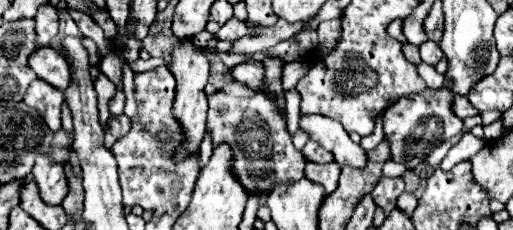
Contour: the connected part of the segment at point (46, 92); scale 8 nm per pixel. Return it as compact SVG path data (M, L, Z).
M36 78L30 88L28 94L24 94L24 104L28 104L32 110L40 112L40 116L44 116L44 122L48 124L48 128L52 130L60 130L60 106L64 102L64 94L56 88L52 88L50 84L44 84L44 80Z

